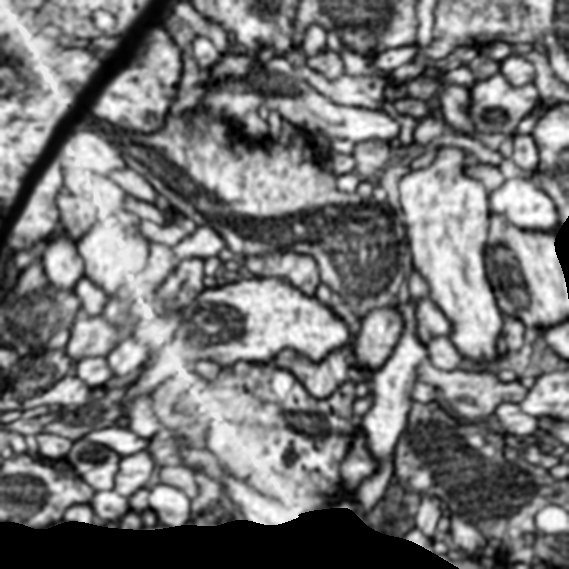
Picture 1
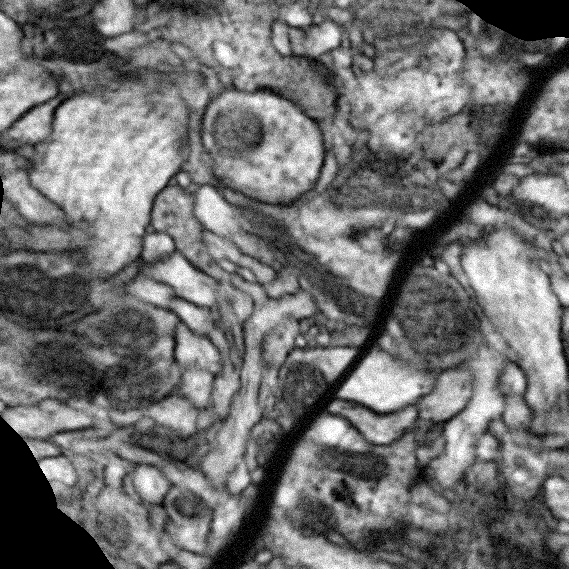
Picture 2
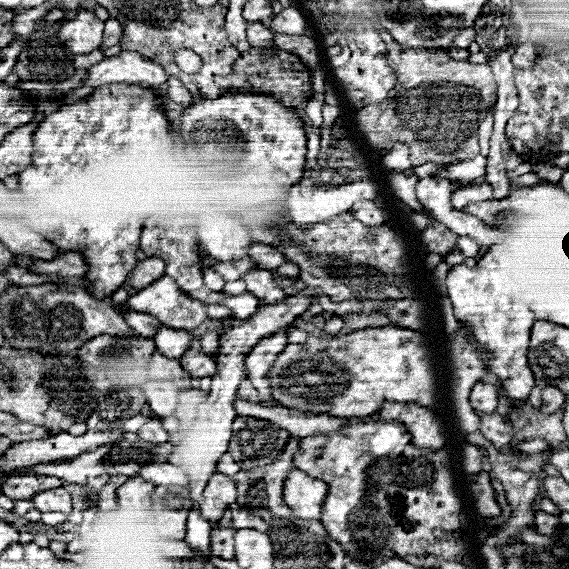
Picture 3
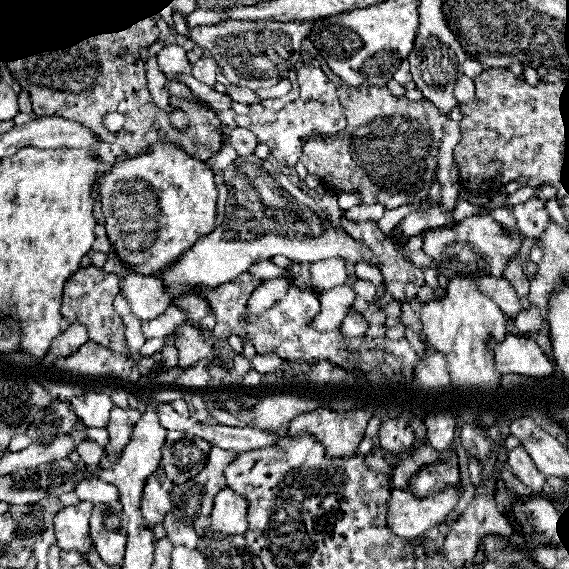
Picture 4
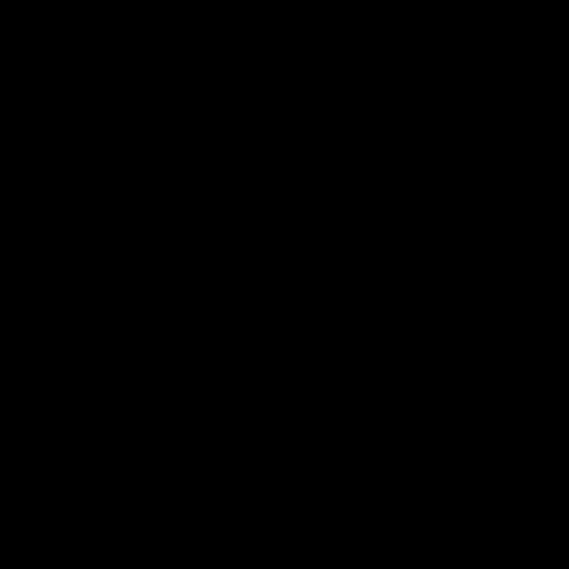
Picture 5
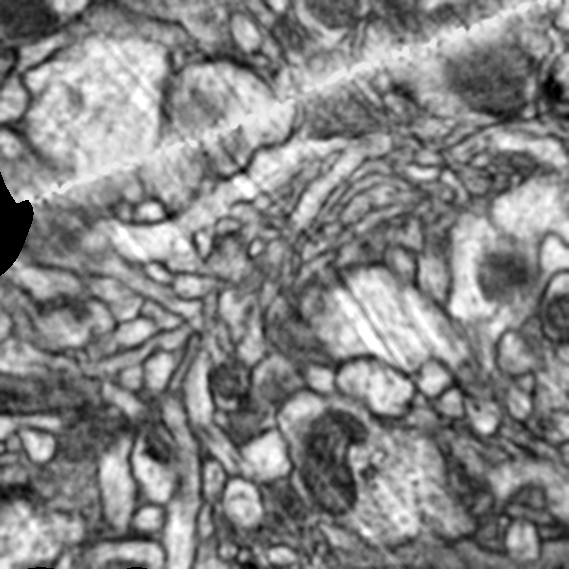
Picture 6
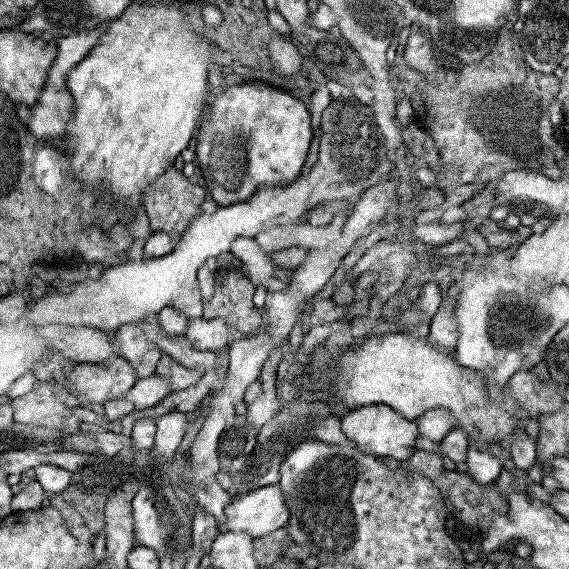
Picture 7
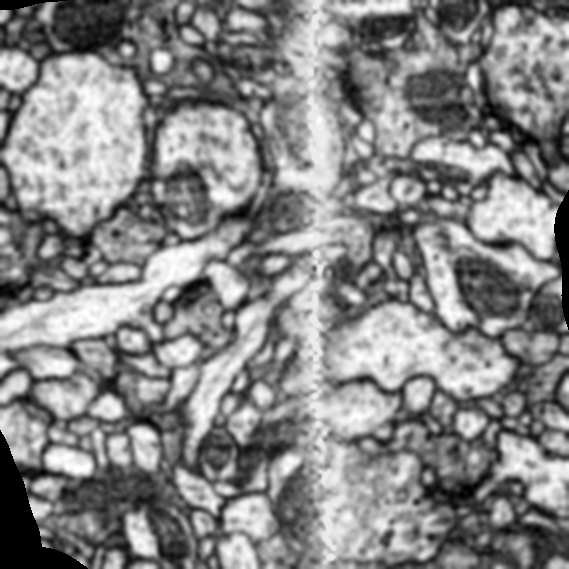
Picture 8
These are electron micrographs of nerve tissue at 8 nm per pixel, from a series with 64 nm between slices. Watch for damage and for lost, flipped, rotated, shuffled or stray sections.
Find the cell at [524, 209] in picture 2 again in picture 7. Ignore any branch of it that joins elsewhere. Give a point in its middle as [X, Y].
[533, 197]

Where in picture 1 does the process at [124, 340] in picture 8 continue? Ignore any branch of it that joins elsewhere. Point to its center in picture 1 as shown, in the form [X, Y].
[60, 259]

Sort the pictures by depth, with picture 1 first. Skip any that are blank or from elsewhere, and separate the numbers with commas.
1, 2, 3, 4, 6, 7, 8

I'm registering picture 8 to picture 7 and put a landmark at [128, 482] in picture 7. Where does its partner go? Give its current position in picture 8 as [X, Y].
[114, 499]

